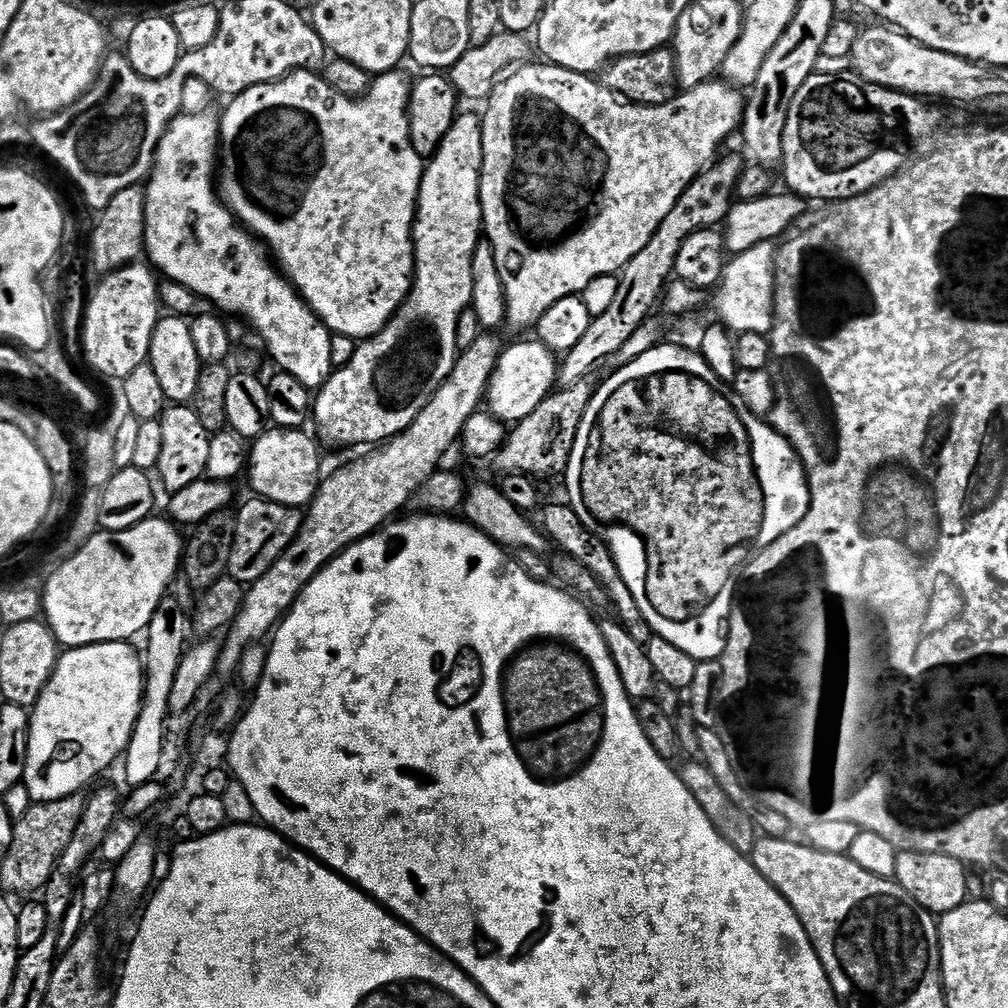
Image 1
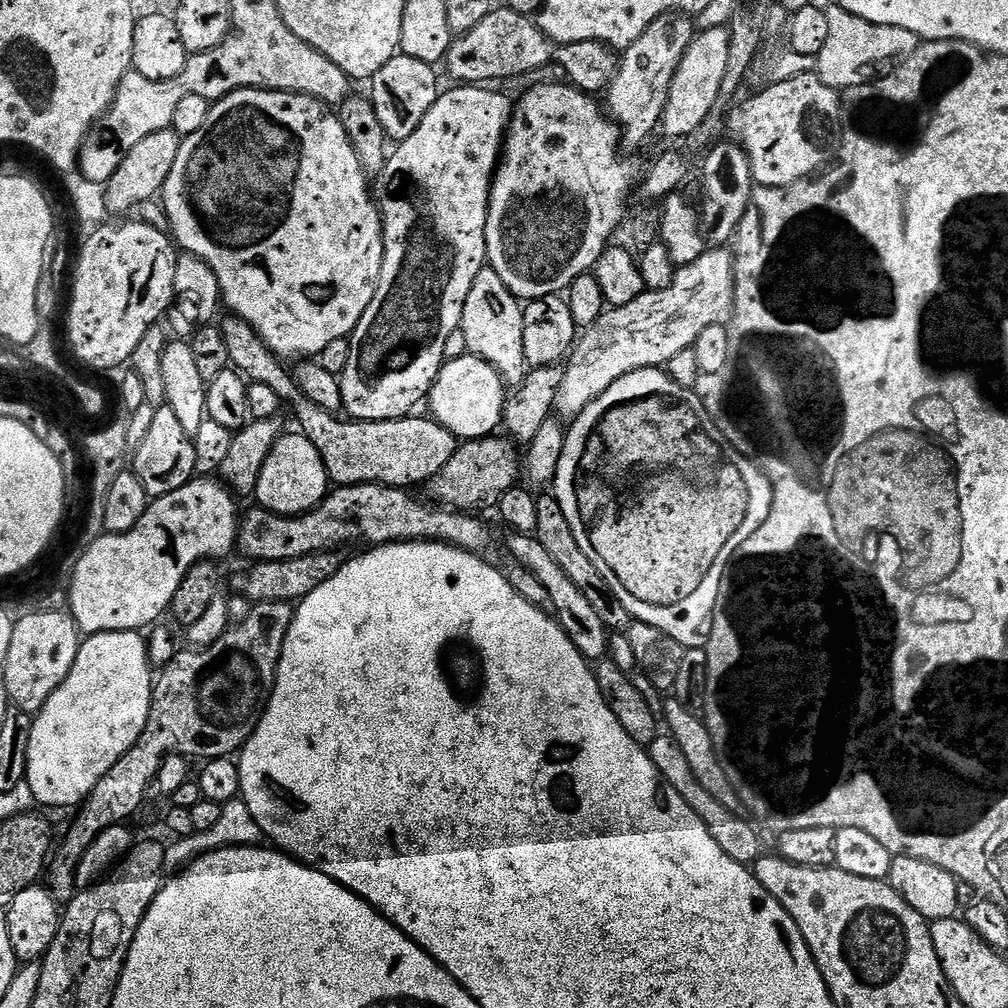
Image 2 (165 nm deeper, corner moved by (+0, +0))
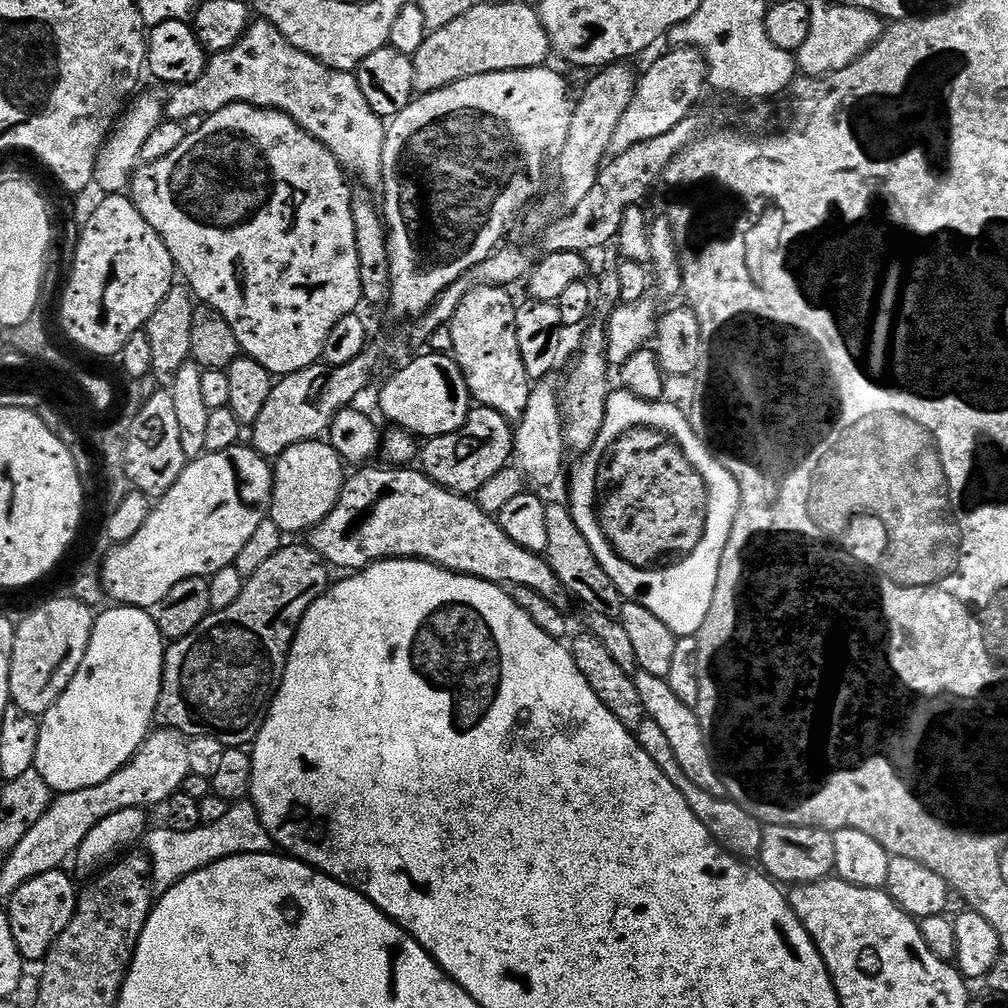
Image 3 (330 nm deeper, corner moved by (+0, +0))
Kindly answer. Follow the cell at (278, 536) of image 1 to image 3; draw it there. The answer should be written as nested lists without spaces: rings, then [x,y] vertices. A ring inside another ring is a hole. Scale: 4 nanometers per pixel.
[[[364,466],[347,477],[344,482],[344,488],[340,492],[338,502],[334,506],[334,510],[330,510],[330,514],[326,514],[326,518],[315,528],[311,529],[310,546],[313,548],[323,560],[327,560],[333,569],[348,568],[344,570],[363,570],[369,564],[375,564],[382,560],[425,560],[428,564],[436,564],[439,568],[446,568],[450,572],[455,572],[461,576],[477,576],[479,580],[488,580],[491,584],[499,584],[501,586],[530,586],[534,590],[538,590],[538,594],[542,594],[546,598],[557,602],[565,599],[566,593],[564,587],[560,584],[559,578],[554,574],[554,570],[548,565],[547,559],[543,555],[526,550],[522,546],[518,546],[518,542],[514,542],[514,538],[510,538],[502,530],[499,519],[495,515],[483,512],[480,505],[475,499],[462,496],[458,492],[451,492],[448,488],[438,486],[430,479],[422,470],[417,470],[412,466],[385,466],[386,468],[372,468],[376,466]]]

